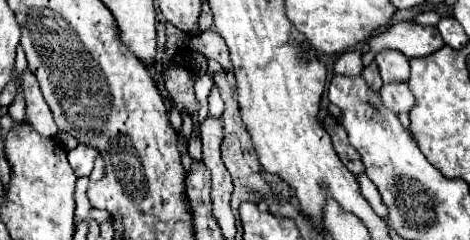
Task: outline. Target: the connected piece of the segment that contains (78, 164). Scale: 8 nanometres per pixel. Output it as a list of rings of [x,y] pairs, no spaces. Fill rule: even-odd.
[[[77,145],[75,149],[71,149],[67,153],[69,165],[73,167],[73,171],[75,171],[77,177],[89,177],[91,169],[93,169],[93,161],[95,161],[97,155],[99,155],[97,149],[87,147],[87,145]]]

